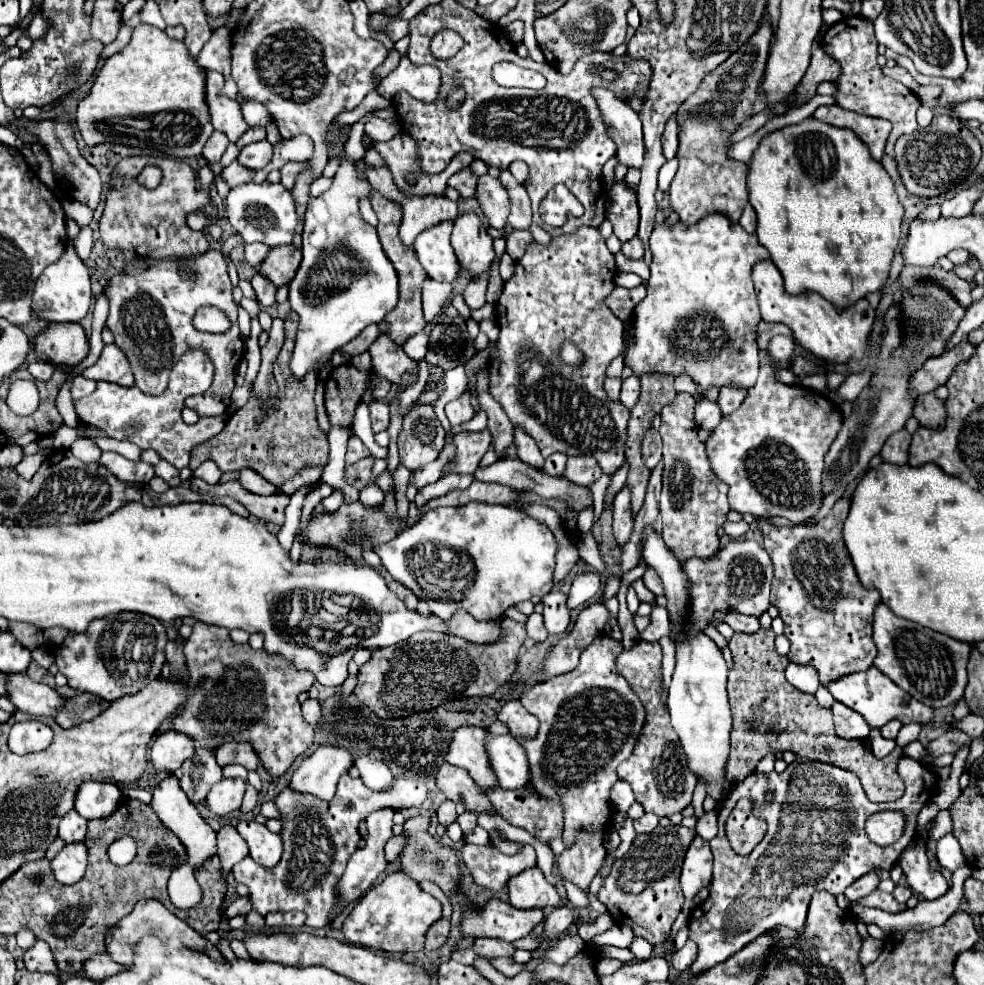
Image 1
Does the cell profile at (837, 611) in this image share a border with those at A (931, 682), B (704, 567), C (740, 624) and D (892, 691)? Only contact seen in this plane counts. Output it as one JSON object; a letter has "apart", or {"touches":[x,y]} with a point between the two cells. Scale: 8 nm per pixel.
{"A":{"touches":[872,633]},"B":{"touches":[773,571]},"C":"apart","D":{"touches":[849,674]}}

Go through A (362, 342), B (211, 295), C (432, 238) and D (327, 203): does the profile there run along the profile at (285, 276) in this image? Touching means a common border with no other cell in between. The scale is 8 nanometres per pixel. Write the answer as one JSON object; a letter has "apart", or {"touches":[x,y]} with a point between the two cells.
{"A":"apart","B":"apart","C":"apart","D":{"touches":[297,268]}}

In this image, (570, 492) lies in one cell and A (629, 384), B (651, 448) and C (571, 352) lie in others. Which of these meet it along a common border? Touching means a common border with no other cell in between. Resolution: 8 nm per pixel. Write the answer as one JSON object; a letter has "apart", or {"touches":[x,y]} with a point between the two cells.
{"A":"apart","B":"apart","C":"apart"}

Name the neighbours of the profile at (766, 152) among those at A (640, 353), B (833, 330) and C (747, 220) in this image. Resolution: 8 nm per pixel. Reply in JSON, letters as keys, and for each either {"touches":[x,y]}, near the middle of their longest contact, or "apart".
{"A":{"touches":[762,245]},"B":{"touches":[809,290]},"C":{"touches":[756,215]}}

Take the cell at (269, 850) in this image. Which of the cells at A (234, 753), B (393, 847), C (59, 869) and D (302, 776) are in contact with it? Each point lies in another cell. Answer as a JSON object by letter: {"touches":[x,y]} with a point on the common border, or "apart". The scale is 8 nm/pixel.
{"A":"apart","B":"apart","C":"apart","D":"apart"}

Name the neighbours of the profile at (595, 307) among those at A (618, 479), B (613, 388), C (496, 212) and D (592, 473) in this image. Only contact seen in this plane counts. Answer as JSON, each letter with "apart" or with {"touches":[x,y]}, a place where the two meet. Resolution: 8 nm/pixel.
{"A":{"touches":[617,468]},"B":{"touches":[606,393]},"C":"apart","D":{"touches":[590,455]}}

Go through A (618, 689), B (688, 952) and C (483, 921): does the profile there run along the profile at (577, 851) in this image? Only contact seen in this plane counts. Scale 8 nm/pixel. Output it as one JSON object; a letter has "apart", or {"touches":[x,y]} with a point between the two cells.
{"A":{"touches":[578,834]},"B":"apart","C":"apart"}

